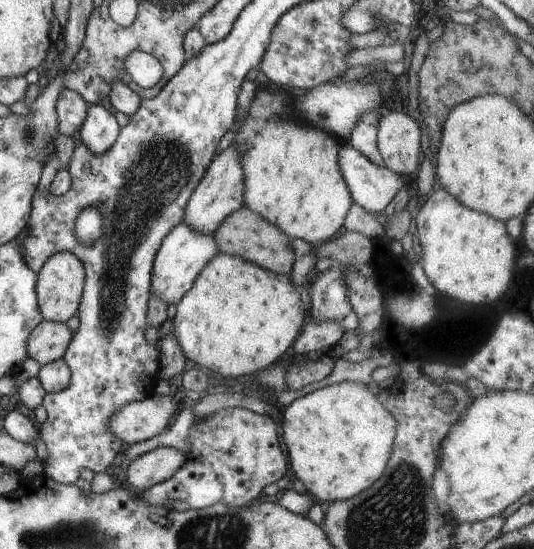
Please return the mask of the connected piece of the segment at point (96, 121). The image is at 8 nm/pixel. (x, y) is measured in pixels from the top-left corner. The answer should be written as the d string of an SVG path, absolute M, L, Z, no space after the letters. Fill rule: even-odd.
M89 105L84 123L80 126L80 142L91 151L92 155L99 156L101 153L109 150L109 147L115 142L120 131L114 114L108 112L102 105Z

